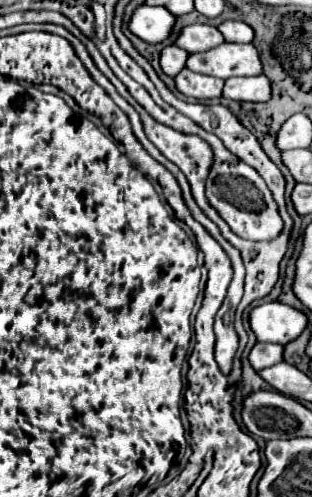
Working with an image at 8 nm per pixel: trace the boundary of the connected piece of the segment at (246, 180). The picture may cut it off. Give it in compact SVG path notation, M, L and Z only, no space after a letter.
M156 107L156 111L152 111L152 117L158 123L164 123L172 129L200 135L202 139L206 139L212 145L214 165L208 175L208 181L206 181L206 197L218 209L220 217L232 227L232 231L238 237L244 237L248 241L272 241L272 239L276 239L276 235L280 235L280 231L284 229L284 223L278 213L278 203L254 167L250 167L242 159L236 159L236 155L232 155L216 135L212 135L210 131L204 131L200 125L196 125L192 119L188 119L186 115L178 113L178 111L174 117L168 111L164 111L162 107Z

